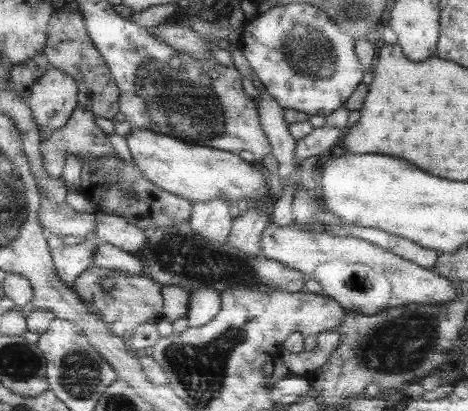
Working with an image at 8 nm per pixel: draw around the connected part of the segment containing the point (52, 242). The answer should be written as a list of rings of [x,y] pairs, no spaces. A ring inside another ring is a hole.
[[[45,234],[53,268],[65,286],[71,286],[73,279],[92,266],[97,238],[89,235],[78,244],[70,244],[54,234]]]

